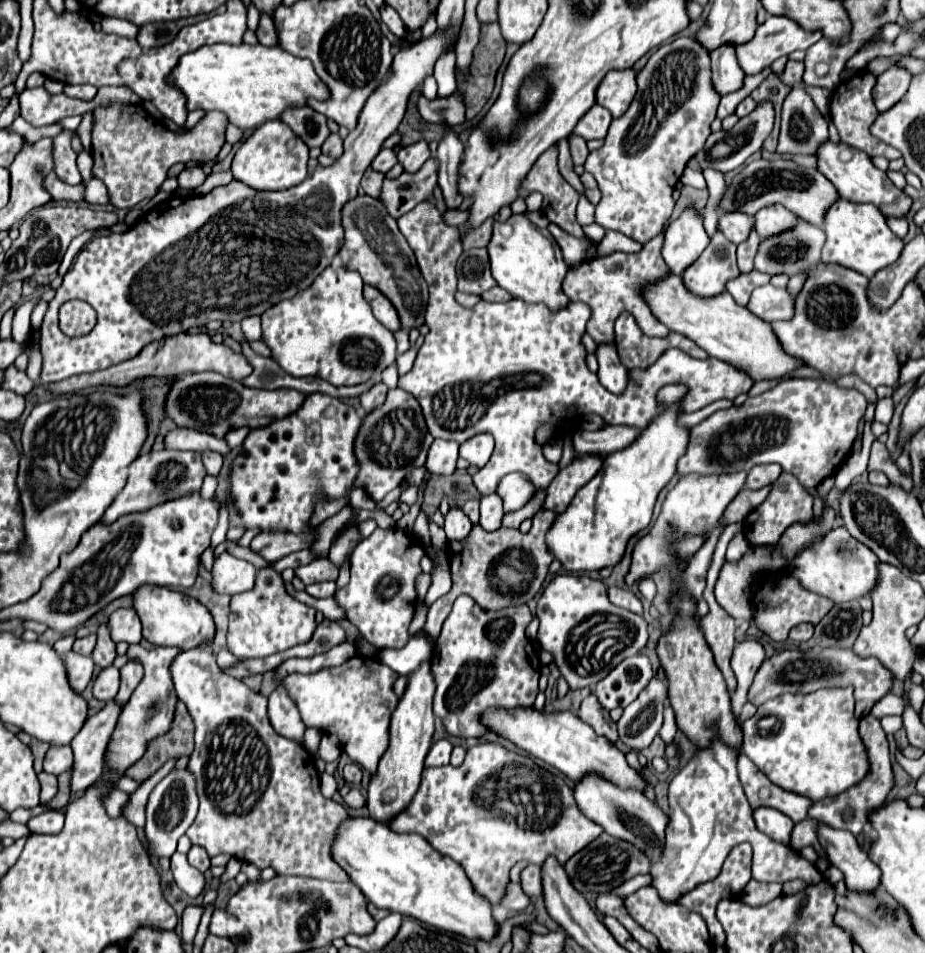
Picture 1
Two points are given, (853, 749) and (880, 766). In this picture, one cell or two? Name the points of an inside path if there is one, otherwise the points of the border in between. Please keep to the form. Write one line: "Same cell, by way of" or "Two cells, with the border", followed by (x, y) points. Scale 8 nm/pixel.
Two cells, with the border (856, 784), (859, 784), (863, 777), (866, 777), (867, 773), (870, 772), (867, 752), (864, 748), (862, 737), (859, 737), (859, 723)

